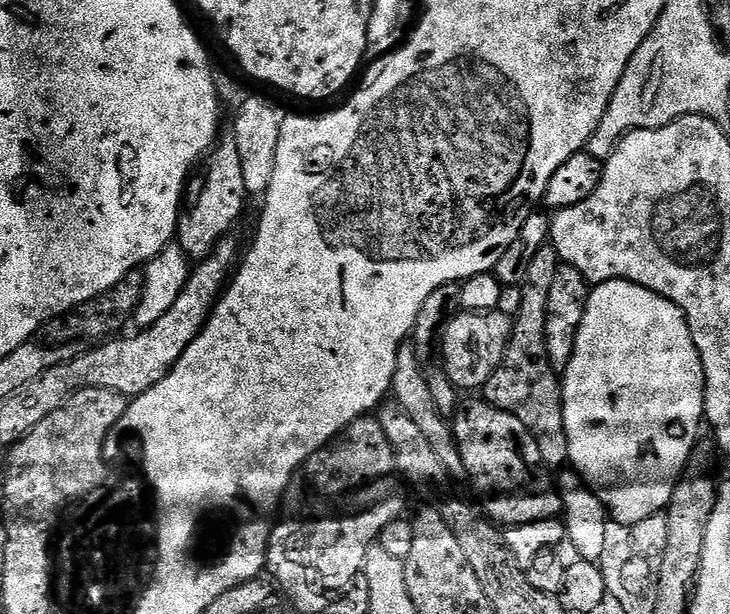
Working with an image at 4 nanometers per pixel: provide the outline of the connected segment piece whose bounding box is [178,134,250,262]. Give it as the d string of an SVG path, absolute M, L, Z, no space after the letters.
M232 134L221 135L218 143L208 153L206 157L208 169L204 172L204 185L196 196L196 205L193 203L189 207L188 217L178 225L178 243L189 261L205 260L216 248L216 243L231 233L228 231L239 222L244 207L250 201L241 161L242 157Z

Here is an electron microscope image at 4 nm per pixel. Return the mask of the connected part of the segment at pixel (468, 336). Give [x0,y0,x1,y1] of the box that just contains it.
[442,311,513,390]

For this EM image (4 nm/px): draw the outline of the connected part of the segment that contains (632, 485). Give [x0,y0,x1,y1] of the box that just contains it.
[562,280,704,524]

